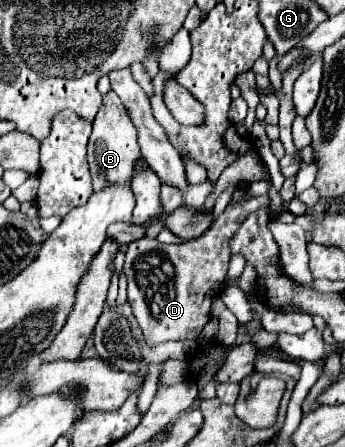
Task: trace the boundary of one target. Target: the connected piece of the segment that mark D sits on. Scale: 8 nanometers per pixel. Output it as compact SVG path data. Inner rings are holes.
M252 197L238 207L226 207L226 211L196 239L184 241L180 245L166 245L158 239L142 237L128 245L124 273L128 277L128 303L132 313L144 333L144 341L156 347L168 339L196 339L204 325L210 321L210 307L216 297L220 297L226 271L230 263L230 251L226 239L234 235L240 223L260 209L272 213L270 197Z

